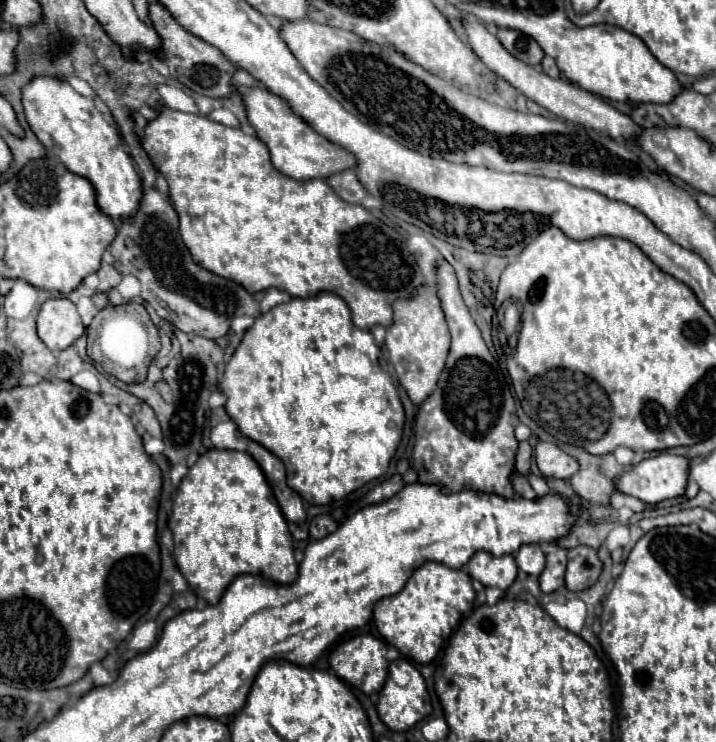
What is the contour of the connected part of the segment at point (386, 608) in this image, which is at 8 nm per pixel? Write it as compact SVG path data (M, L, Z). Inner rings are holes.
M426 562L412 574L402 592L376 602L374 622L388 644L396 646L410 660L428 664L450 640L462 618L472 610L474 598L472 578L464 570L454 570L440 562Z

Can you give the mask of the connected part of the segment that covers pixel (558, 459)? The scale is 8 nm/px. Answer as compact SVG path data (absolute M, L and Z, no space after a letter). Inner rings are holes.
M538 442L534 448L536 464L544 476L552 478L568 478L578 472L578 462L560 450L554 442Z

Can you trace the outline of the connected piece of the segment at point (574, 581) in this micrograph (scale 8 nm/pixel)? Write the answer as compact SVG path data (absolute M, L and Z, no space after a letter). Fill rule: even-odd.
M576 546L568 550L568 568L566 568L566 586L568 590L586 590L590 588L602 570L602 562L596 556L596 550L588 546Z

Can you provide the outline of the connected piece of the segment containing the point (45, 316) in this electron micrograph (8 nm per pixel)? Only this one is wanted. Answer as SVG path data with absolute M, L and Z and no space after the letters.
M50 298L38 314L38 336L50 350L64 350L84 334L76 304L68 298Z

